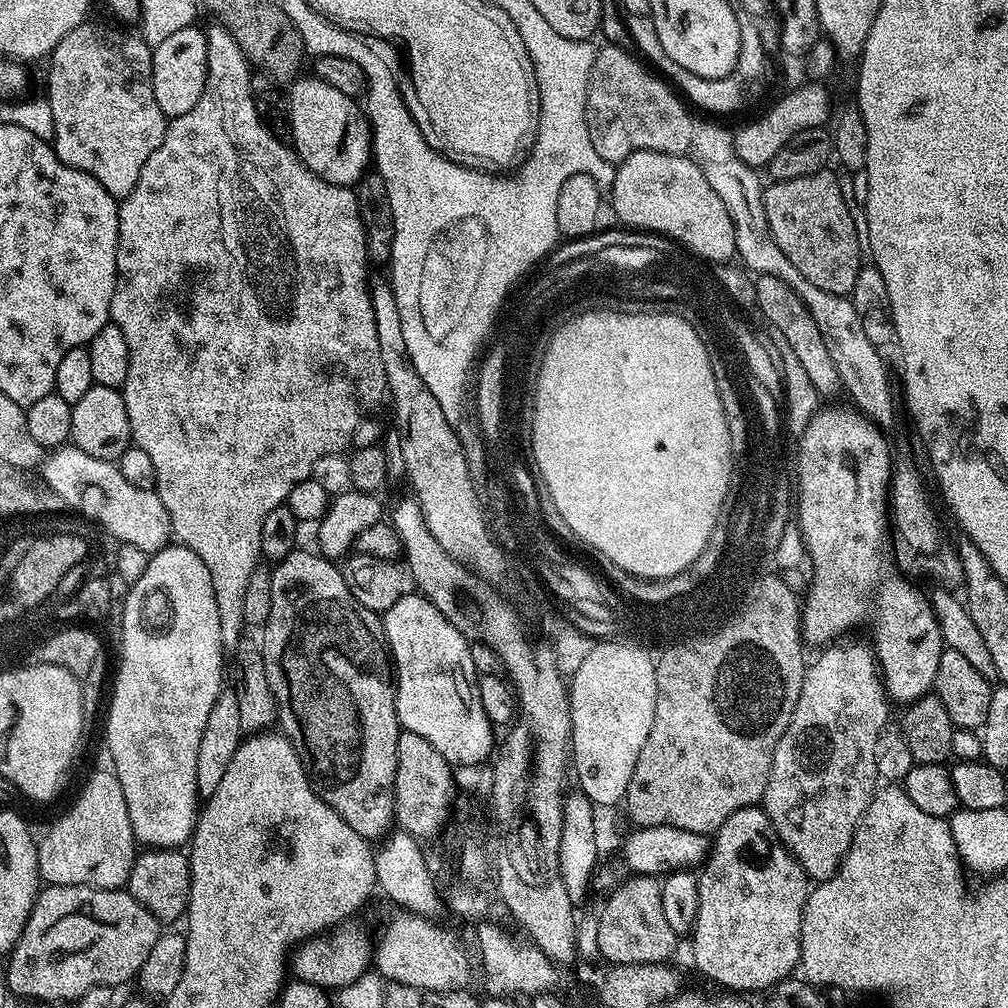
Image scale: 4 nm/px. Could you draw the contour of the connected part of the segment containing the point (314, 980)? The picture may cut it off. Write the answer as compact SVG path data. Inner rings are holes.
M348 926L333 927L296 945L290 956L291 975L325 990L346 988L367 977L374 964L373 937L362 928L344 927Z

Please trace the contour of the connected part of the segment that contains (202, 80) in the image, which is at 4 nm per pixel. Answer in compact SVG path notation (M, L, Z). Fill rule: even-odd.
M195 23L182 30L170 34L160 44L152 48L152 81L154 82L154 98L158 98L158 106L166 118L186 114L202 98L202 90L206 86L208 67L206 66L207 31Z

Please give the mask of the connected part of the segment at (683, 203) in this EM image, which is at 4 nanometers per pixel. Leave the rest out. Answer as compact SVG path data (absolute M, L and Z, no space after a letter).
M635 152L621 160L610 189L612 212L622 223L629 224L624 225L629 229L645 228L646 231L659 234L668 240L676 240L702 261L731 261L736 256L734 242L736 231L730 214L722 198L718 198L718 194L704 177L703 167L700 164L696 165L692 160L687 160L688 158L684 154L671 156L665 152Z

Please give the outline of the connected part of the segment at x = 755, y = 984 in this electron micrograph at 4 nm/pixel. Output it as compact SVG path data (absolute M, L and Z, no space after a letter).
M763 807L743 808L722 822L698 879L698 918L690 933L692 960L697 970L721 984L721 989L736 994L748 994L744 992L758 988L768 990L789 979L800 963L800 924L804 921L810 881L799 862L784 848Z

